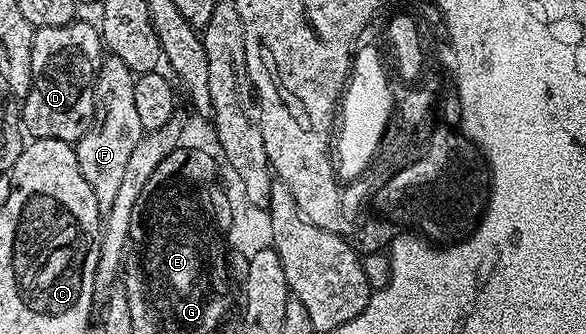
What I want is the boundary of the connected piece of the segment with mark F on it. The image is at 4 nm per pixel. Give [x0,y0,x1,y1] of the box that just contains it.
[75,55,143,211]

